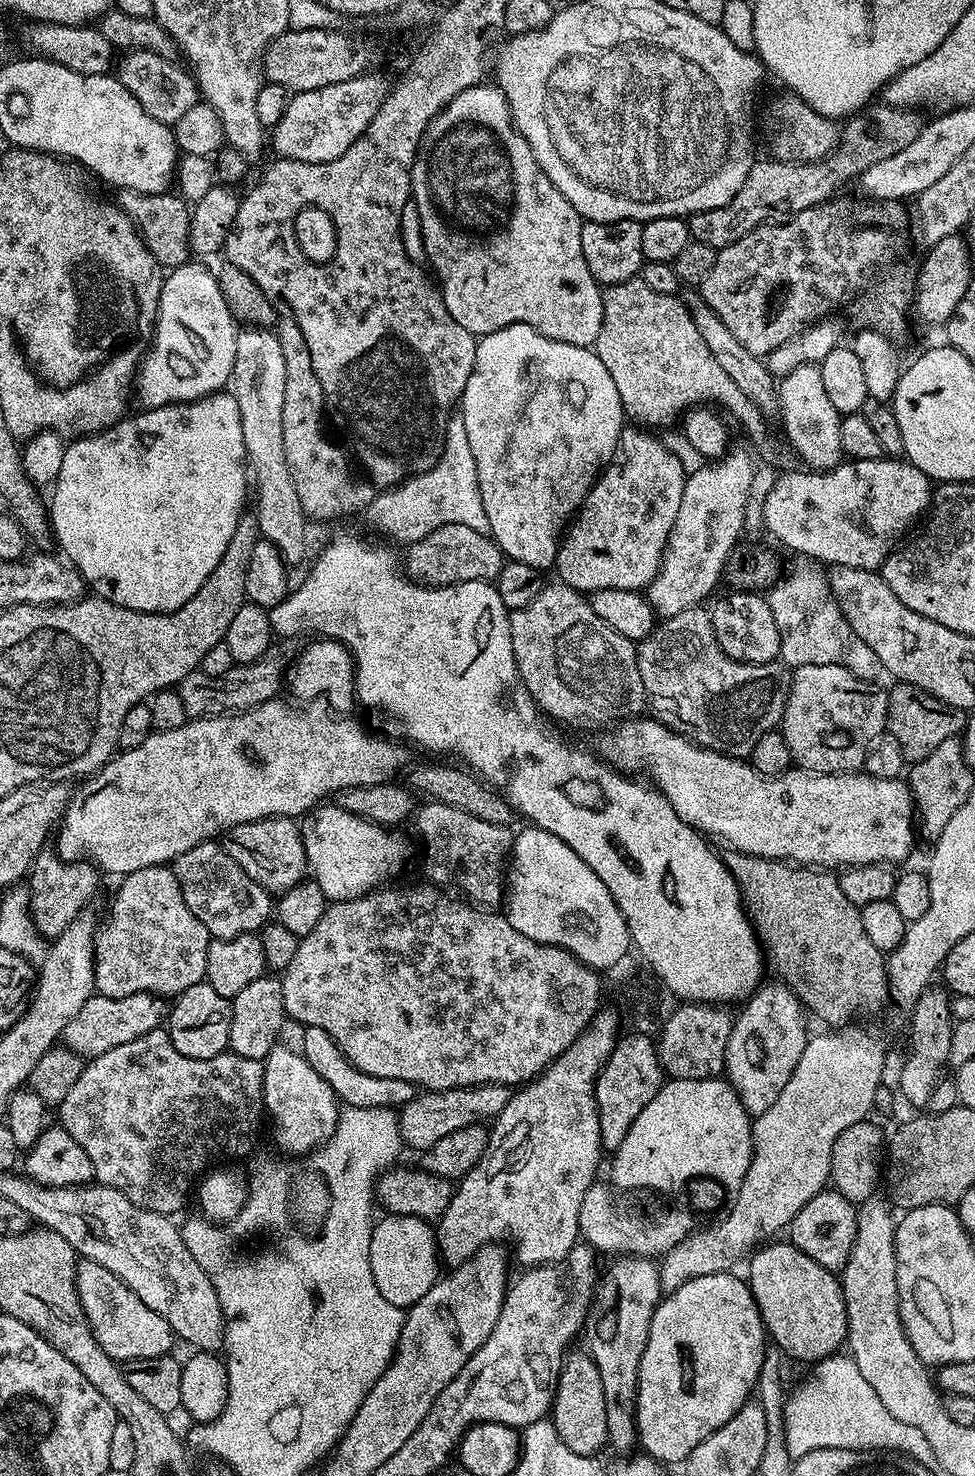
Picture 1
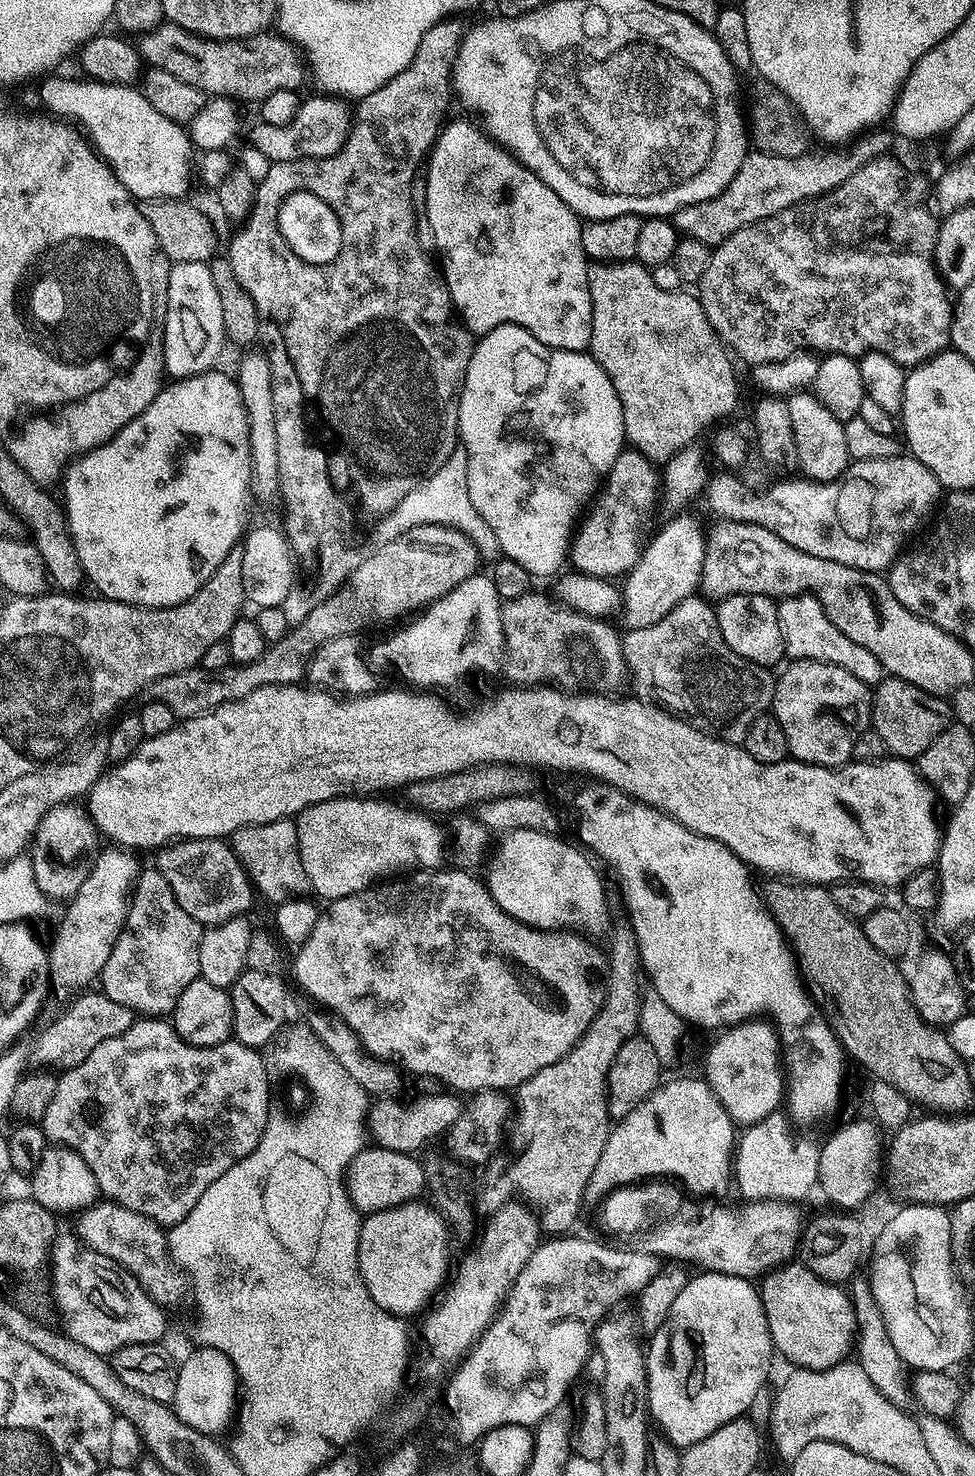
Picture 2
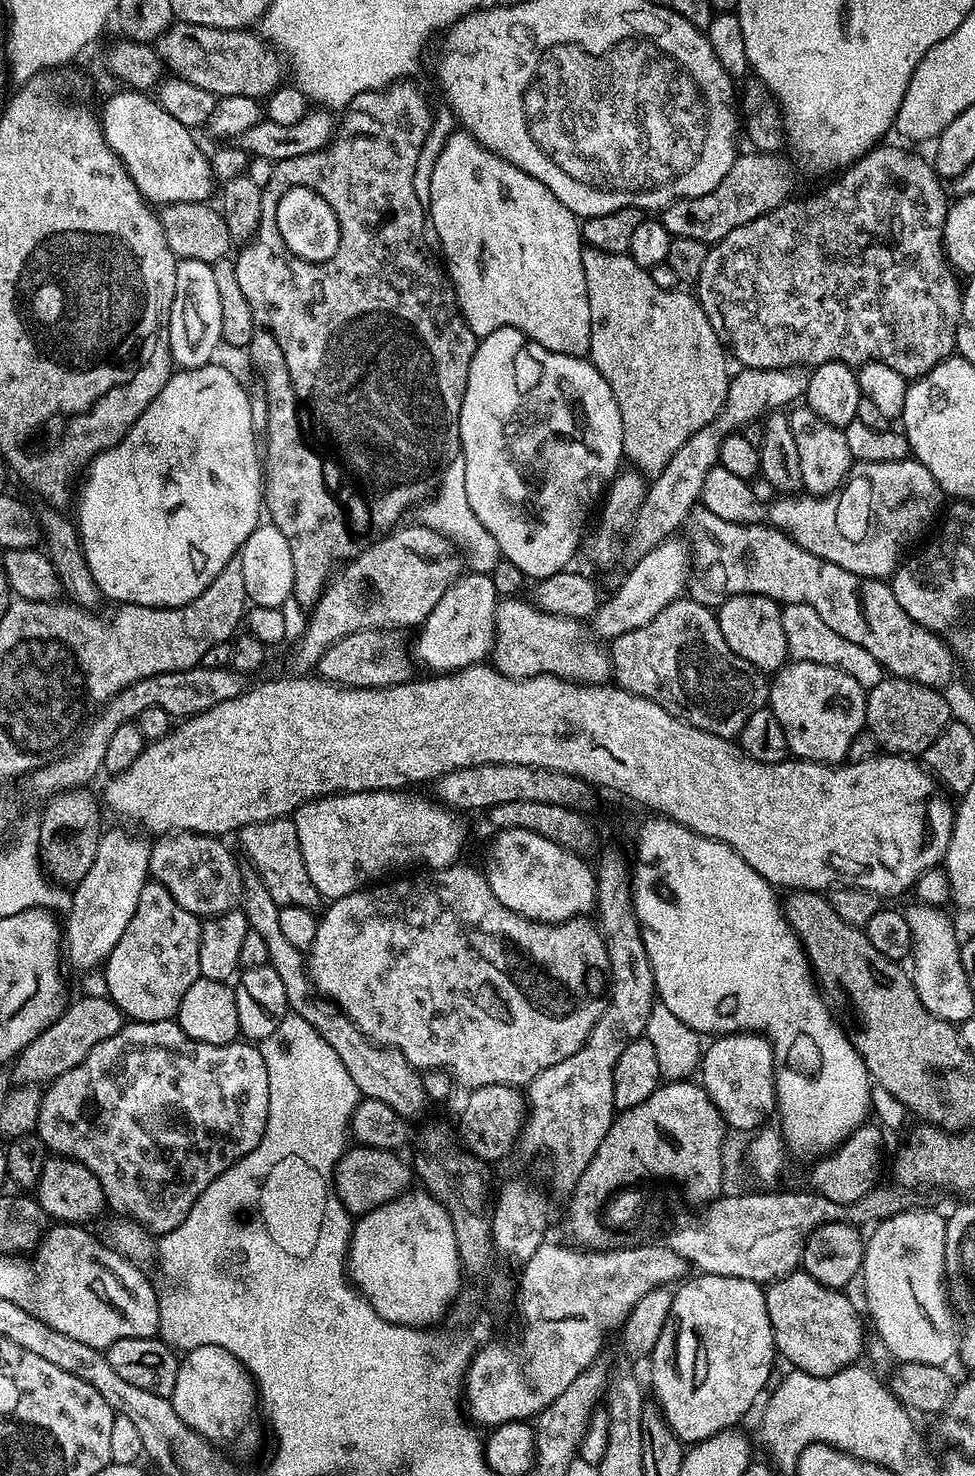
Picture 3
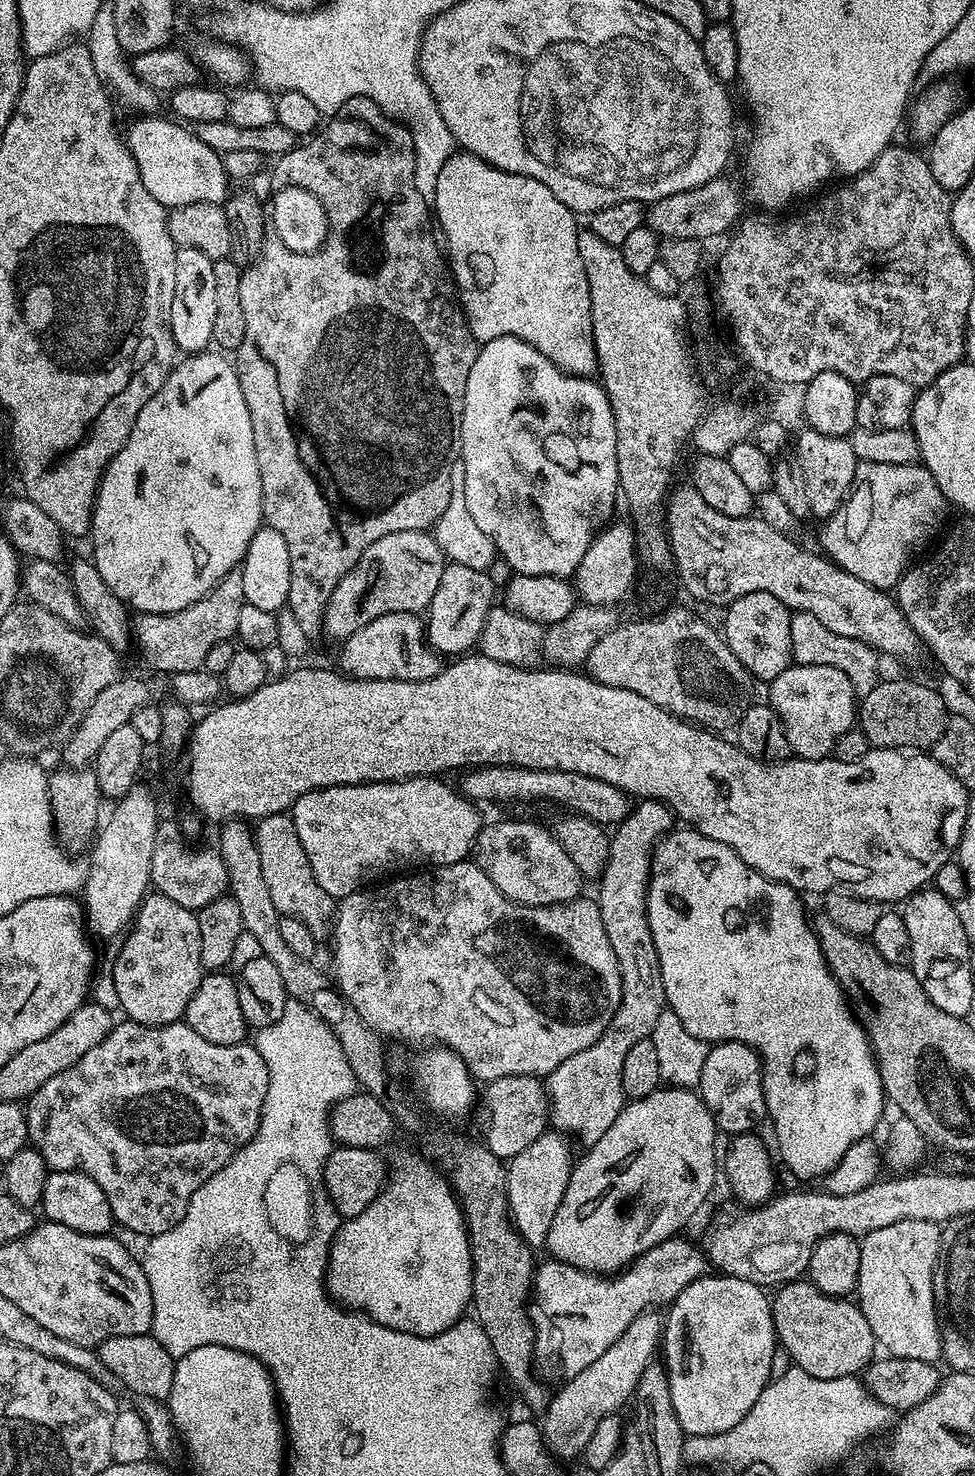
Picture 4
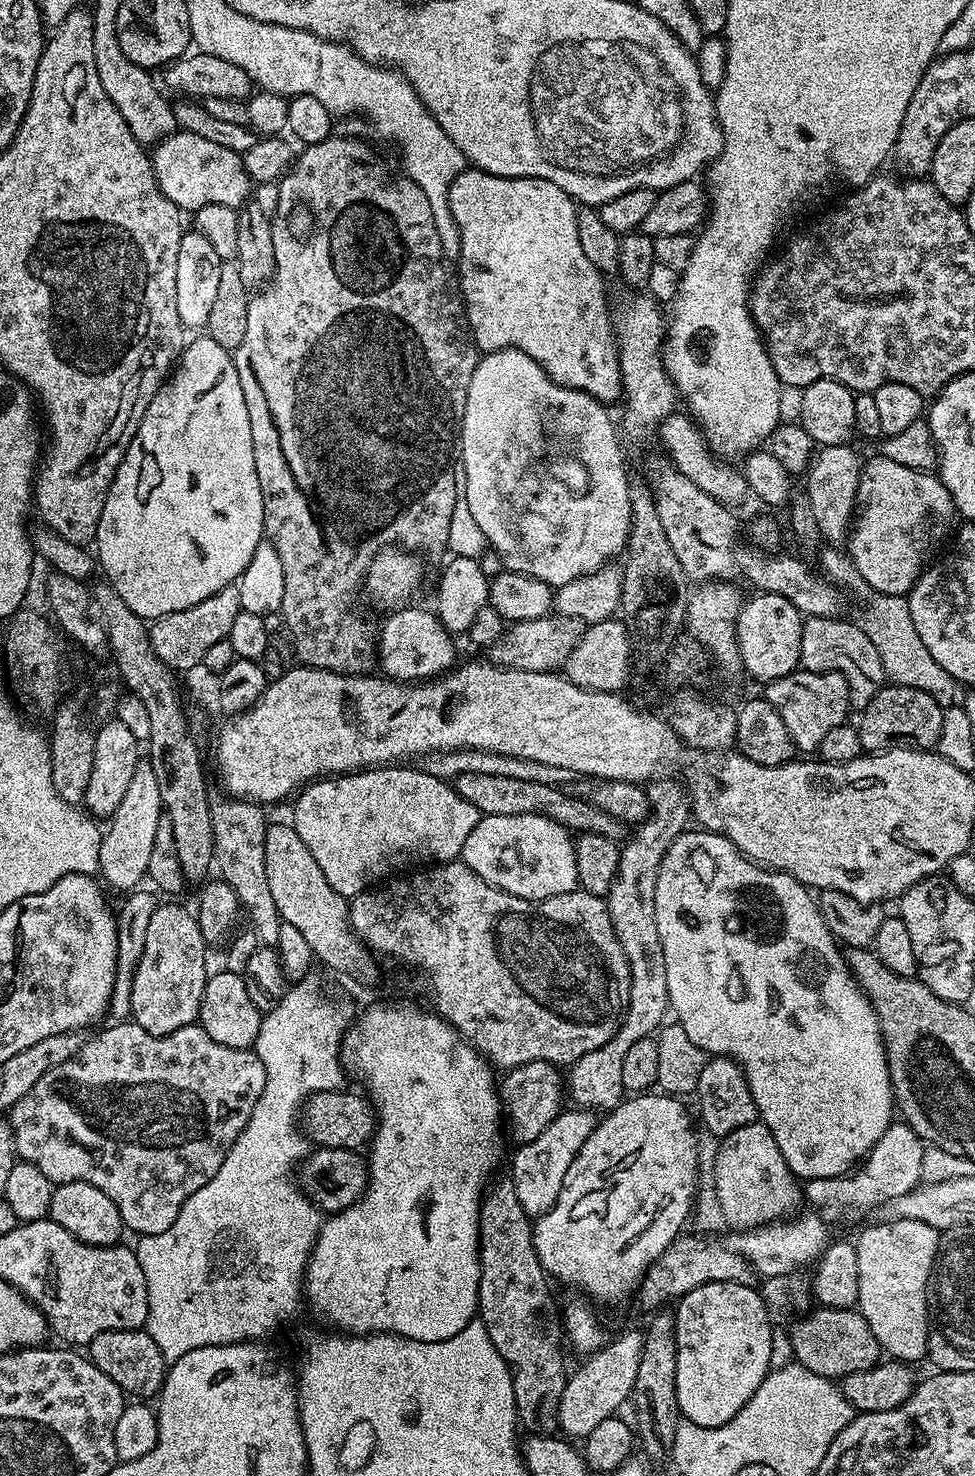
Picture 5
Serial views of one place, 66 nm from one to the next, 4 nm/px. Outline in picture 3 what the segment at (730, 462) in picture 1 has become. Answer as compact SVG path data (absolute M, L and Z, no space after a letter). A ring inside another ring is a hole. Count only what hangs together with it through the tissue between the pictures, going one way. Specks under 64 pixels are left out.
M669 538L662 541L656 548L643 553L640 560L628 572L628 577L620 584L620 589L612 597L605 599L590 618L590 627L597 637L608 640L626 634L635 628L646 626L666 606L685 595L690 584L690 573L693 571L692 553L683 539Z

